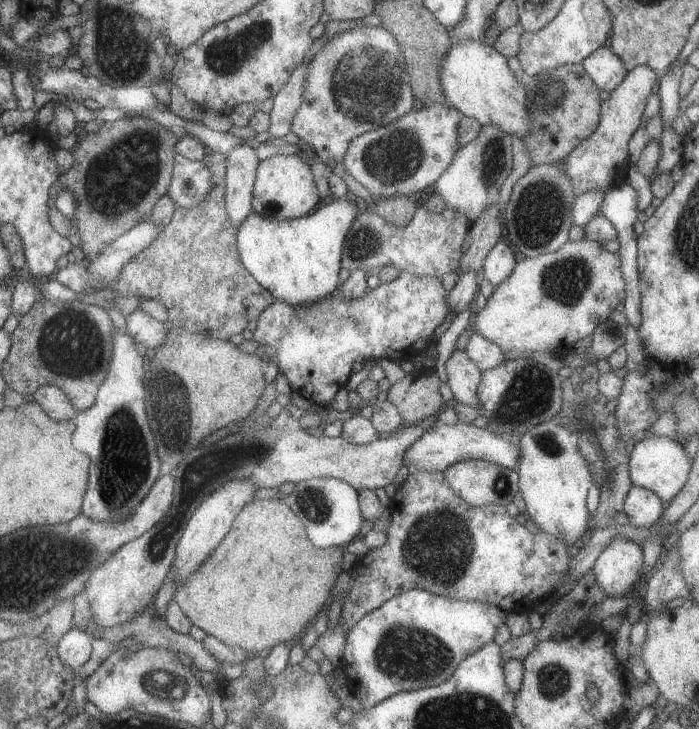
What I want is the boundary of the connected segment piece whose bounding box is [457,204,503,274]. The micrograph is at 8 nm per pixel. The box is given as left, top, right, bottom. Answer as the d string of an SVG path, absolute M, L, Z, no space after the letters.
M497 205L486 207L479 218L468 227L458 262L457 274L473 271L479 274L489 249L500 240L501 224L497 217Z

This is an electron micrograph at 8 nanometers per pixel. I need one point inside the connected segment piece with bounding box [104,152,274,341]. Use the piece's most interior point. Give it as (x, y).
(192, 268)

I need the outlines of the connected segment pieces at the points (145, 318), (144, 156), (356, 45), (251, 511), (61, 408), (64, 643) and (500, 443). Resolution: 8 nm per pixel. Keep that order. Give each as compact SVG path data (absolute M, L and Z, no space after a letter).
M139 308L125 316L125 320L126 333L135 343L152 351L165 342L167 331L163 323Z
M139 113L118 121L105 121L97 133L87 133L81 142L75 144L73 162L69 178L61 184L55 182L49 188L49 194L55 196L59 191L72 192L76 200L74 210L74 230L78 233L78 246L85 261L95 258L106 244L112 243L118 236L127 232L141 221L147 221L155 202L166 192L172 179L172 166L175 143L180 138L180 131L164 127Z
M363 25L333 35L319 52L312 56L307 67L302 101L292 120L290 130L309 146L309 154L314 154L323 163L342 162L344 152L353 138L378 126L393 122L413 106L412 88L408 84L408 74L403 63L402 50L395 37L383 26Z
M263 499L250 501L239 509L237 516L232 520L229 532L221 539L221 542L211 551L211 554L199 565L197 571L188 576L186 581L178 583L174 587L172 599L175 601L183 614L189 619L189 622L206 632L207 635L214 636L217 640L230 647L242 648L249 656L264 655L270 651L276 644L299 641L311 622L315 620L317 614L322 609L326 609L330 599L331 591L336 581L337 575L342 573L342 555L341 547L327 547L324 549L317 548L311 544L306 535L306 530L300 520L293 514L293 511L279 499Z
M53 385L40 386L32 394L34 402L54 421L71 421L74 418L74 408L67 397Z
M72 628L55 646L59 660L69 668L77 669L89 658L92 639L89 633Z
M441 421L427 429L423 434L405 449L402 465L412 467L417 471L428 473L443 473L450 465L459 461L482 460L493 464L515 469L518 459L518 451L508 442L483 427L469 426L463 423L444 425Z

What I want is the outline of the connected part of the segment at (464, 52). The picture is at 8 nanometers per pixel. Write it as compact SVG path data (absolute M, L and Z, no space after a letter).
M466 40L451 43L440 68L440 87L446 104L456 108L462 115L477 120L481 126L493 125L509 136L525 139L530 134L532 120L527 110L526 86L517 81L507 65L507 59L491 45L481 41Z

